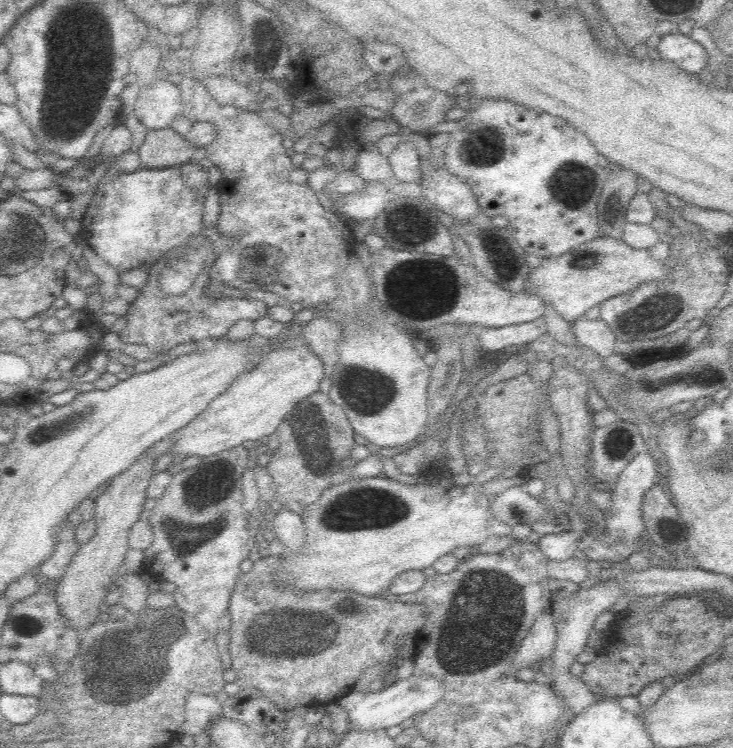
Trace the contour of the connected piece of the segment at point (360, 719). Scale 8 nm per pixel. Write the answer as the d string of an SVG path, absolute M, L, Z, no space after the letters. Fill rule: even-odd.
M412 674L406 680L397 681L380 692L351 691L336 702L347 710L350 728L360 731L377 731L402 724L414 714L430 710L436 702L443 698L444 694L444 686L437 678L426 675L416 678L416 675Z

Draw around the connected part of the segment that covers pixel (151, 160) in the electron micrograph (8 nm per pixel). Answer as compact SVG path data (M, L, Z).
M172 128L148 129L147 132L139 149L140 165L144 168L181 168L191 163L197 149Z

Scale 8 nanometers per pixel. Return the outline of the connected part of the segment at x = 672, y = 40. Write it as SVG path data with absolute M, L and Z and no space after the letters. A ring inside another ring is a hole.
M670 31L662 36L657 48L660 58L671 60L680 70L699 74L709 59L708 53L701 44L677 31Z

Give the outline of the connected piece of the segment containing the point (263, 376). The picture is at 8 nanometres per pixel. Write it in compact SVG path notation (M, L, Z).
M306 343L301 346L280 344L278 350L260 354L262 360L252 372L244 372L220 396L216 396L206 410L174 434L172 454L212 456L243 444L257 444L278 431L286 415L301 400L318 392L318 384L325 374L321 358Z

